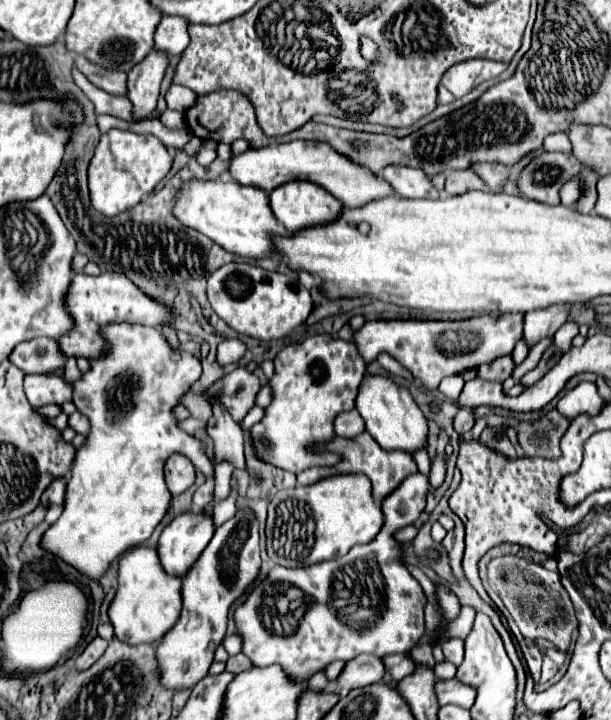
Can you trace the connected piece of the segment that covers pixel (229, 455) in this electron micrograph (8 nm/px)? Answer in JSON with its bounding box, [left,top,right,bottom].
[207,395,245,469]

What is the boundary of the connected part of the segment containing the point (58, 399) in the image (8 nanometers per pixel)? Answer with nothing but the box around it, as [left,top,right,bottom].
[25,375,71,407]

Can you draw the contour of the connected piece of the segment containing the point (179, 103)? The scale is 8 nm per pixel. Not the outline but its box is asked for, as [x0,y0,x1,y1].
[165,85,197,111]

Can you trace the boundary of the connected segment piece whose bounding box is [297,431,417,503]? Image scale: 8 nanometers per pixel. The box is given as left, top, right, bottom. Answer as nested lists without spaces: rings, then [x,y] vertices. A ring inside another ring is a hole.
[[[365,431],[361,433],[359,437],[355,439],[343,439],[343,437],[335,437],[327,443],[319,443],[321,445],[321,453],[323,451],[333,451],[333,453],[341,453],[343,455],[343,461],[335,467],[311,467],[311,469],[305,469],[301,475],[297,475],[297,481],[301,485],[313,485],[317,483],[321,477],[333,477],[333,475],[343,475],[343,473],[363,473],[371,479],[373,483],[373,499],[377,503],[381,503],[389,493],[393,493],[399,483],[413,475],[417,471],[417,463],[413,459],[411,453],[387,453],[385,449],[381,449],[379,445],[375,445],[375,441],[371,441],[371,435]]]

